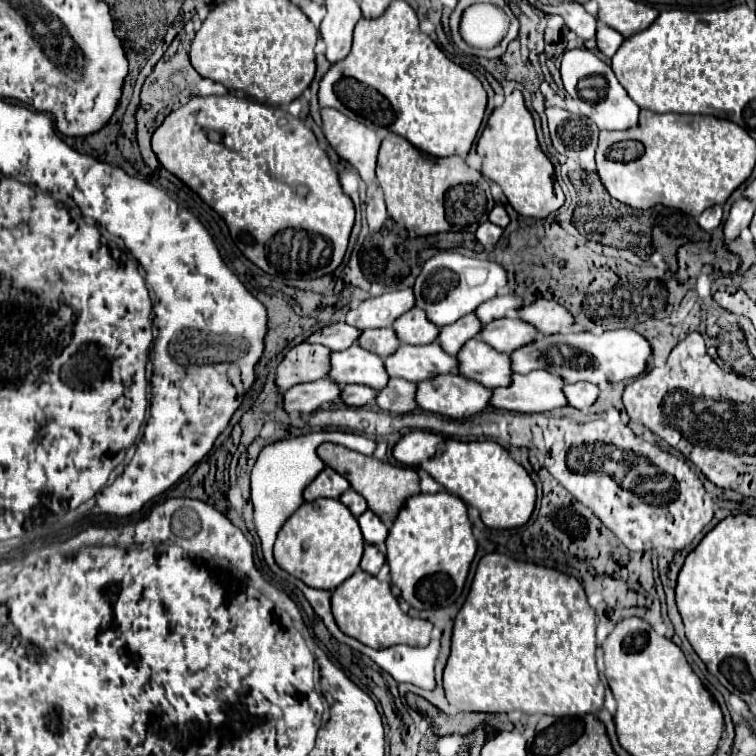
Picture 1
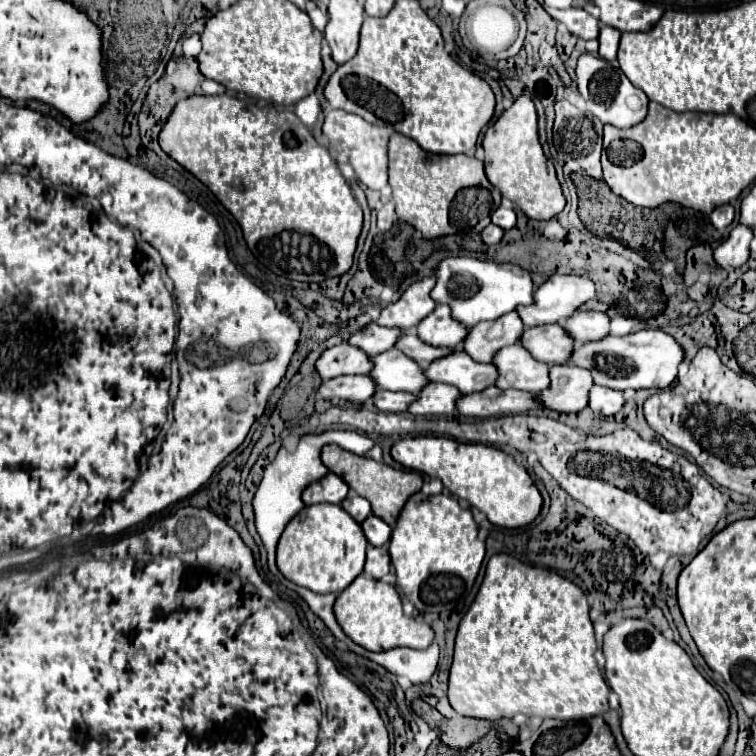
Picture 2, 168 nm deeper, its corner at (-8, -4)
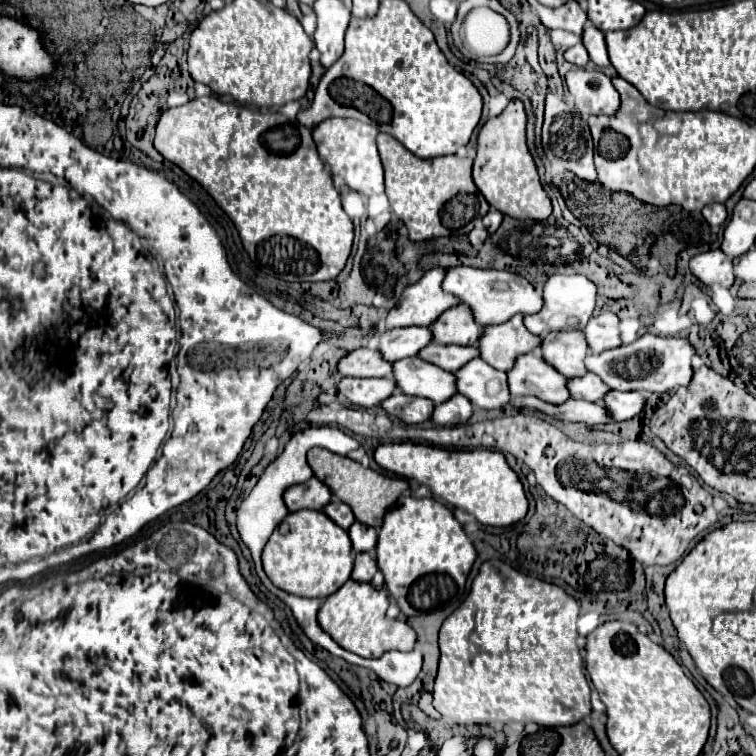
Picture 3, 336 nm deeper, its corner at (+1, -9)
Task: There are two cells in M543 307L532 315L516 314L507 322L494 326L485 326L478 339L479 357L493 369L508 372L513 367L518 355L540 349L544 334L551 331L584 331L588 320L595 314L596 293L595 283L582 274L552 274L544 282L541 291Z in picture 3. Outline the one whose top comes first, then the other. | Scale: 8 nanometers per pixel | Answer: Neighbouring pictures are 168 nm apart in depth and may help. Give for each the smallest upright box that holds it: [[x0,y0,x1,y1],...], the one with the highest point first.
[[523,274,596,336],[478,314,542,373]]

